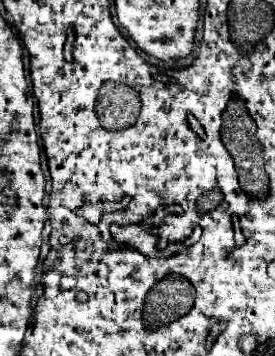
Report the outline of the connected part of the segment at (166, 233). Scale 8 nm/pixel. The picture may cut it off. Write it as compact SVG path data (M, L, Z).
M169 214L163 224L155 230L155 234L159 236L159 248L165 248L167 242L183 240L191 234L191 216Z

